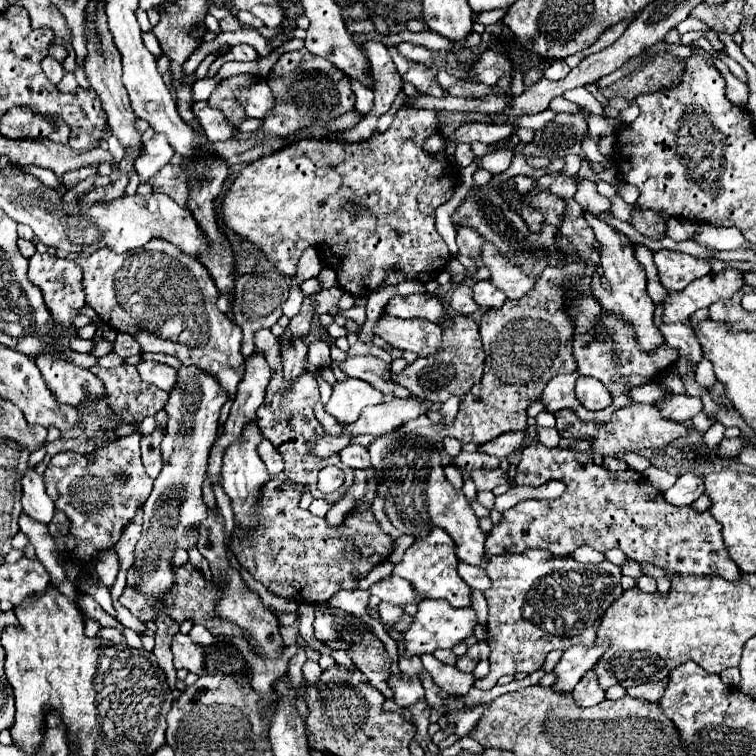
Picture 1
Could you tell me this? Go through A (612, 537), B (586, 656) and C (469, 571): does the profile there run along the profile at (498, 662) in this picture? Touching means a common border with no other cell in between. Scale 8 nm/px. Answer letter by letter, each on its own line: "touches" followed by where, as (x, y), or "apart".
A: touches (532, 548)
B: touches (579, 645)
C: touches (490, 580)

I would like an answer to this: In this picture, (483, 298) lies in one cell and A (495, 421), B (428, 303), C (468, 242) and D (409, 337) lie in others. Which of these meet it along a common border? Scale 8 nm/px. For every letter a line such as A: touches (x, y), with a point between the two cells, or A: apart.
A: touches (498, 308)
B: apart
C: apart
D: apart

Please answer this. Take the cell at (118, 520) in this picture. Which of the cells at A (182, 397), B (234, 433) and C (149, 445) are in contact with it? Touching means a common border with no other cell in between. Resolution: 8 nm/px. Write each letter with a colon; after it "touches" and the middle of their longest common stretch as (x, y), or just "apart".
A: touches (149, 494)
B: apart
C: touches (142, 461)

